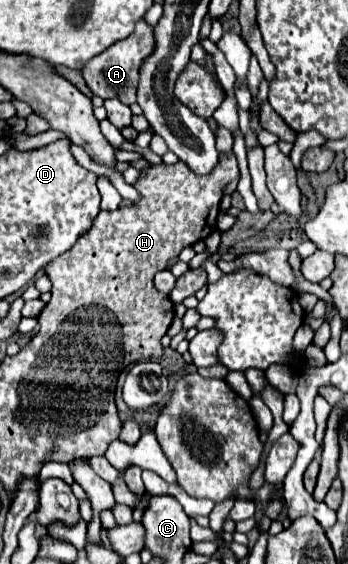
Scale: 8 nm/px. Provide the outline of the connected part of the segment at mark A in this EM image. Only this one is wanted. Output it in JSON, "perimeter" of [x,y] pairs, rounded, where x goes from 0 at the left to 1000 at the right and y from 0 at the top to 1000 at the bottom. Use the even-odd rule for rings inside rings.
{"perimeter":[[[399,35],[382,60],[359,71],[325,78],[302,96],[284,96],[279,103],[261,103],[239,117],[239,138],[261,163],[296,177],[307,174],[342,174],[353,184],[376,188],[394,177],[394,149],[399,149],[399,124],[417,103],[428,103],[445,89],[445,67],[440,67],[440,46],[428,46],[417,35]]]}

